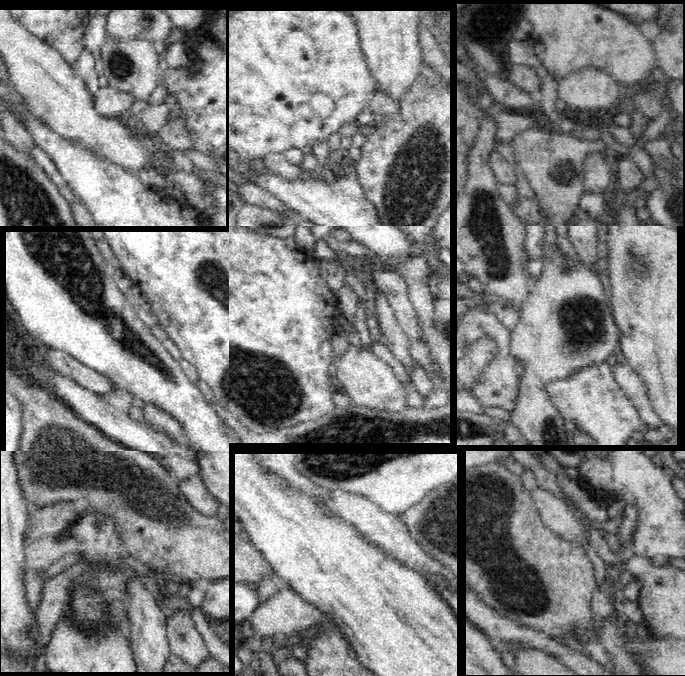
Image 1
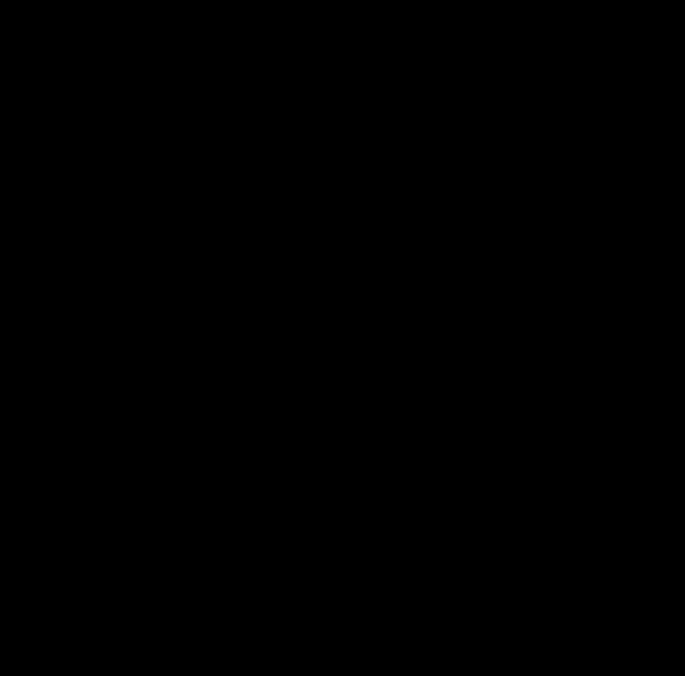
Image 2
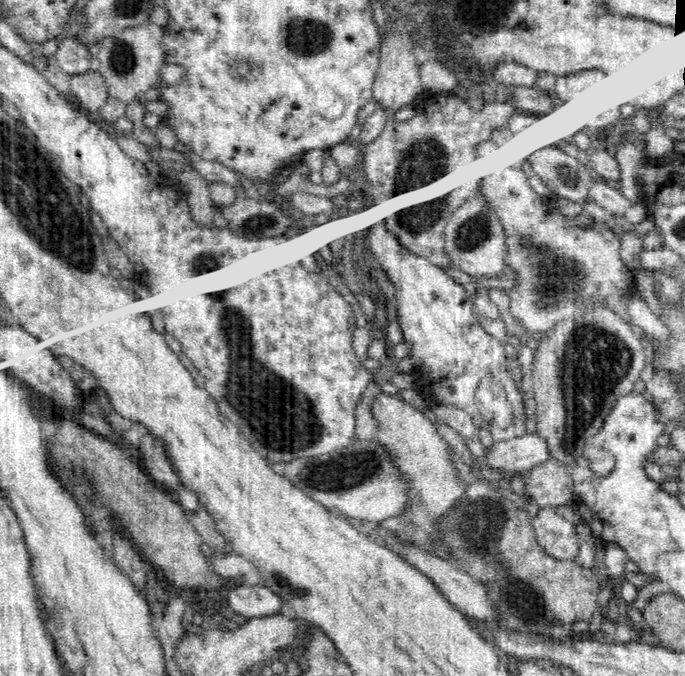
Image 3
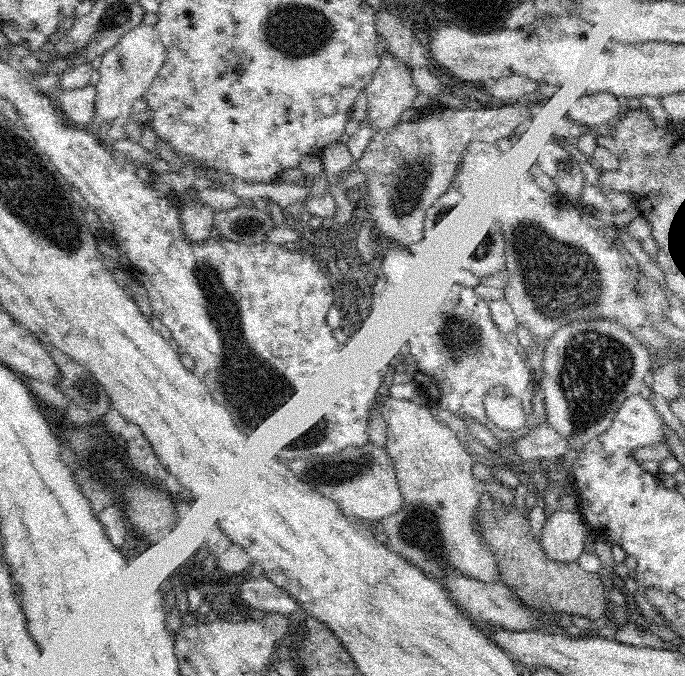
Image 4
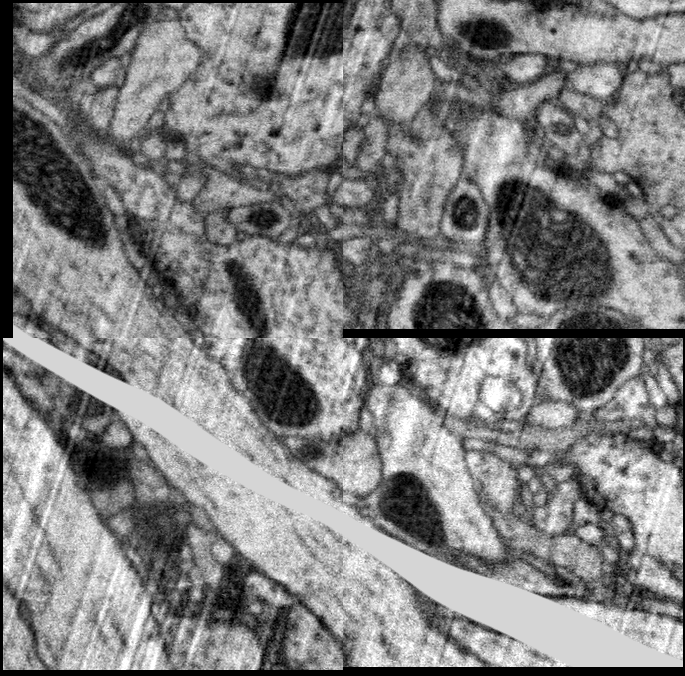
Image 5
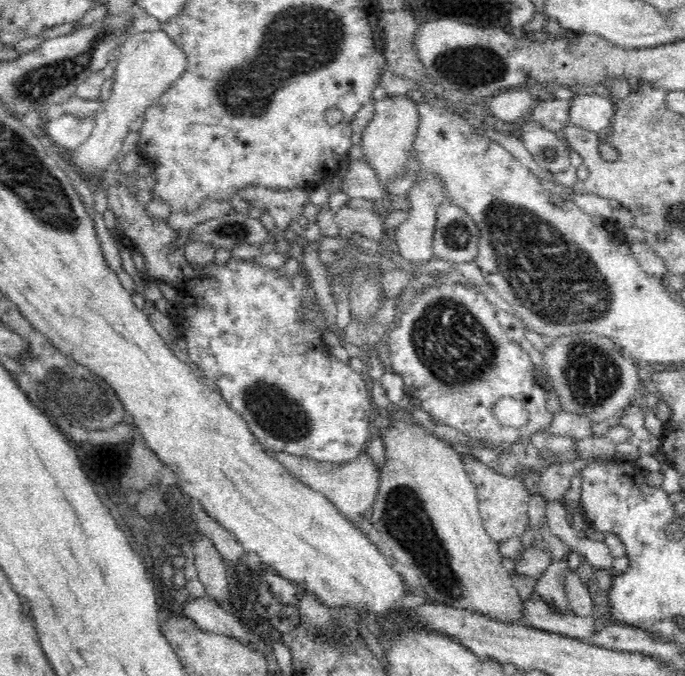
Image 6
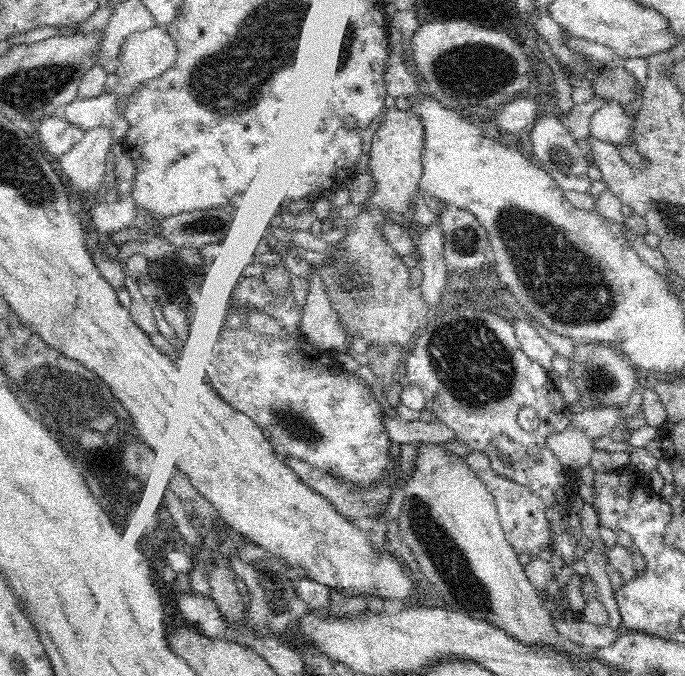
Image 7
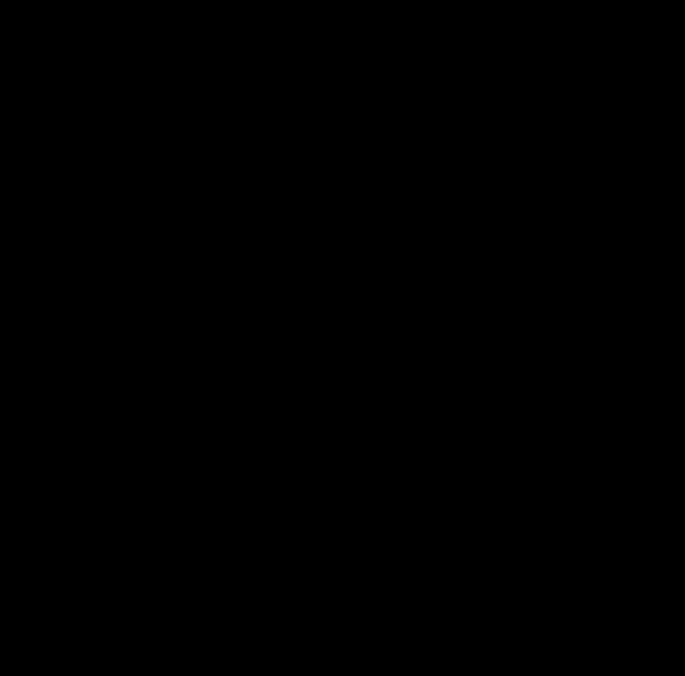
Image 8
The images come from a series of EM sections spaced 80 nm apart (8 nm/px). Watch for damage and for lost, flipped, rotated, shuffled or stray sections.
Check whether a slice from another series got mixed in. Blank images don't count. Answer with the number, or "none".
none

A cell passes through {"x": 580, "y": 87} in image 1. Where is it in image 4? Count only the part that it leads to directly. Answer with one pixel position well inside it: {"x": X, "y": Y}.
{"x": 592, "y": 111}

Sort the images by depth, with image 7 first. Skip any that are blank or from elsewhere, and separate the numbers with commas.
7, 6, 5, 4, 3, 1

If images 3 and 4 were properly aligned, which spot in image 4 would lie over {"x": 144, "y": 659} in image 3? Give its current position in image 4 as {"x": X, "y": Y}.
{"x": 150, "y": 657}

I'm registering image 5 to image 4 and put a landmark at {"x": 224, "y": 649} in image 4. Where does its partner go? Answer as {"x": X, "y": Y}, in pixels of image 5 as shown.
{"x": 214, "y": 642}

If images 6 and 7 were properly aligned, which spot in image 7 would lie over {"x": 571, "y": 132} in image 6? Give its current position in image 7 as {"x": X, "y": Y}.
{"x": 585, "y": 137}

